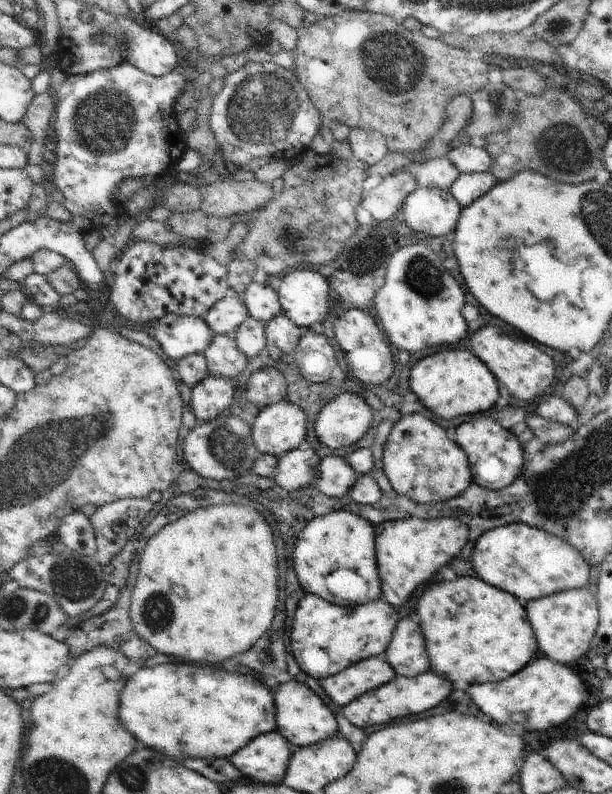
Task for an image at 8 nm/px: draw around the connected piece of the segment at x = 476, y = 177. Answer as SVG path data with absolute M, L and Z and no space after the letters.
M490 172L462 173L449 188L450 194L462 208L484 196L499 180Z

